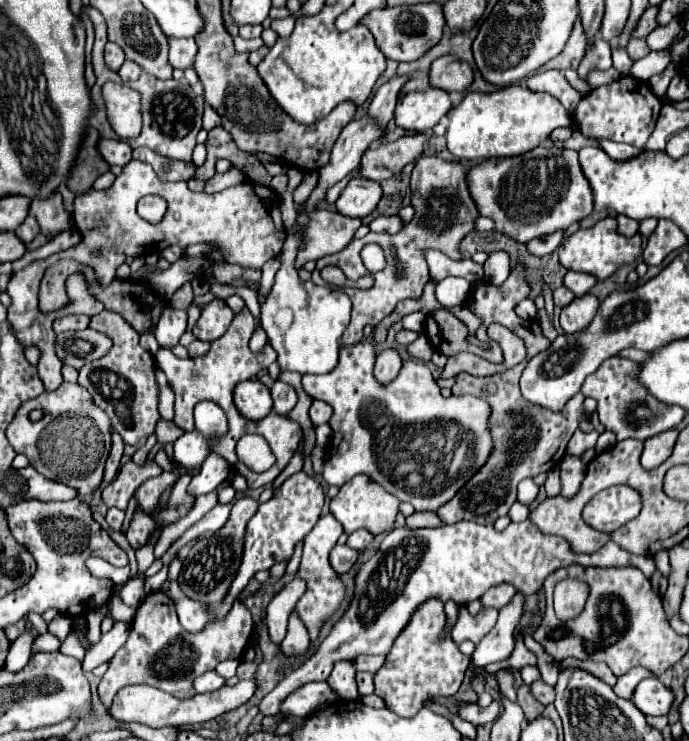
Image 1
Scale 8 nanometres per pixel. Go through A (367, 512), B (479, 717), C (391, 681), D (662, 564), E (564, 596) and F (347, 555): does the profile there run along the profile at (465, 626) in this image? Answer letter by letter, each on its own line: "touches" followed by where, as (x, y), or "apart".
A: apart
B: apart
C: touches (453, 640)
D: apart
E: apart
F: apart

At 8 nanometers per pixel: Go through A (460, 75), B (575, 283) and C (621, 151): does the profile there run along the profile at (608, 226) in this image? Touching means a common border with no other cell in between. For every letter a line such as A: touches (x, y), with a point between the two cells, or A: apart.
A: apart
B: touches (586, 272)
C: apart

